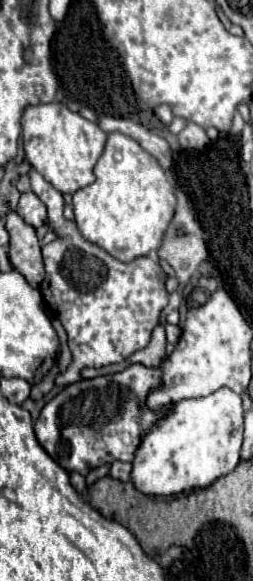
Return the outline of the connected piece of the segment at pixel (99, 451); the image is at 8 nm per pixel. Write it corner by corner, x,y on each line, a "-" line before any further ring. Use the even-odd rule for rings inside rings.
133,364
113,376
99,376
69,384
41,410
35,422
35,436
39,444
61,468
83,476
101,464
133,460
133,448
137,448
141,432
145,432
157,416
165,414
165,410
145,412
145,404
141,404
141,400
145,400
145,392
157,384
157,376
161,376
159,368

